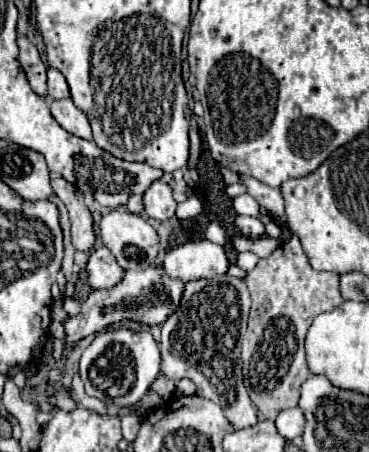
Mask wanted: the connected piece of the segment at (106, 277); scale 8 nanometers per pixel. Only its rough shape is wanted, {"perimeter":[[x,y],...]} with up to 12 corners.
{"perimeter":[[107,247],[91,253],[87,273],[91,289],[121,283],[125,269]]}

